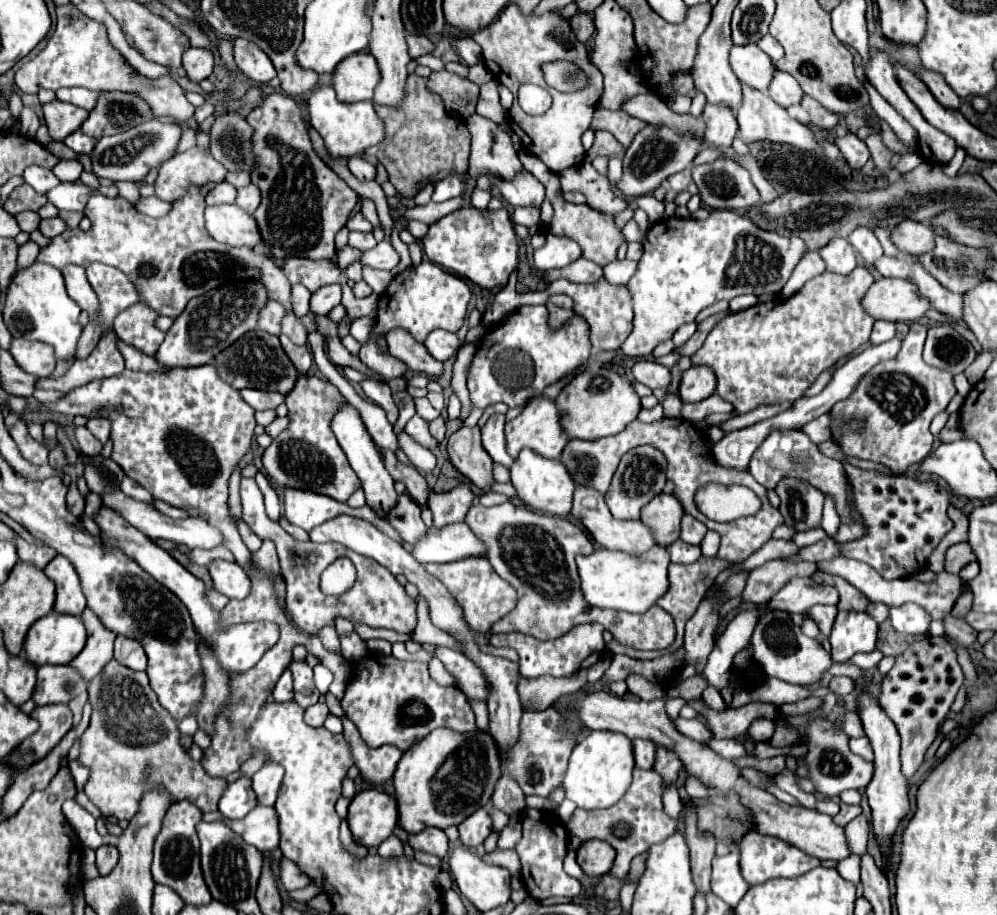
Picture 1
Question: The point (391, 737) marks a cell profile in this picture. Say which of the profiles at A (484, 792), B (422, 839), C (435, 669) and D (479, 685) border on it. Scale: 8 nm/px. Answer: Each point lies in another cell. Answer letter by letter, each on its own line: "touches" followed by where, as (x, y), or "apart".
A: touches (438, 728)
B: apart
C: touches (434, 679)
D: touches (461, 691)

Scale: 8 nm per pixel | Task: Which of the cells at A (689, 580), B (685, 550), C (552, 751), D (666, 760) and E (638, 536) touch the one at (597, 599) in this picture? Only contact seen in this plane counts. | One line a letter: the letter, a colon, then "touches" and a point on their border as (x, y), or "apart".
A: touches (668, 581)
B: touches (668, 554)
C: apart
D: apart
E: touches (624, 551)

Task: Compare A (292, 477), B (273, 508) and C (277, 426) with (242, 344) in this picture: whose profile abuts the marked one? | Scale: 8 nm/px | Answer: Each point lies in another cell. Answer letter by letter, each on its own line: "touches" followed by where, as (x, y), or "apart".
A: touches (294, 385)
B: apart
C: apart

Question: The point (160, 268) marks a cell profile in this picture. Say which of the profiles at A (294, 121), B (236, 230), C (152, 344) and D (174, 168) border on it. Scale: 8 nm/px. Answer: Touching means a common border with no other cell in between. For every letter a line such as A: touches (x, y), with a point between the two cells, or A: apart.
A: touches (271, 256)
B: touches (217, 239)
C: touches (149, 307)
D: touches (186, 191)

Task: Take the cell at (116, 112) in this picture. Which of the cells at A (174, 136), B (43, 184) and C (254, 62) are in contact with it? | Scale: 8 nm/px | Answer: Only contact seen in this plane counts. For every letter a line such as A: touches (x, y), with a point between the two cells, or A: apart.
A: touches (113, 134)
B: apart
C: apart

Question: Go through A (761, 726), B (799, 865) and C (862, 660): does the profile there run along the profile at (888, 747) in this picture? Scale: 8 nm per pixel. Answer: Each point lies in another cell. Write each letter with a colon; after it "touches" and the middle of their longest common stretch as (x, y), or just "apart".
A: apart
B: apart
C: apart

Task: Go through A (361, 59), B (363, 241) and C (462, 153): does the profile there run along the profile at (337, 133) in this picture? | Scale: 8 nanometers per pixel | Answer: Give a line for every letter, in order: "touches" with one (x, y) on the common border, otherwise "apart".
A: touches (346, 102)
B: apart
C: touches (384, 127)

